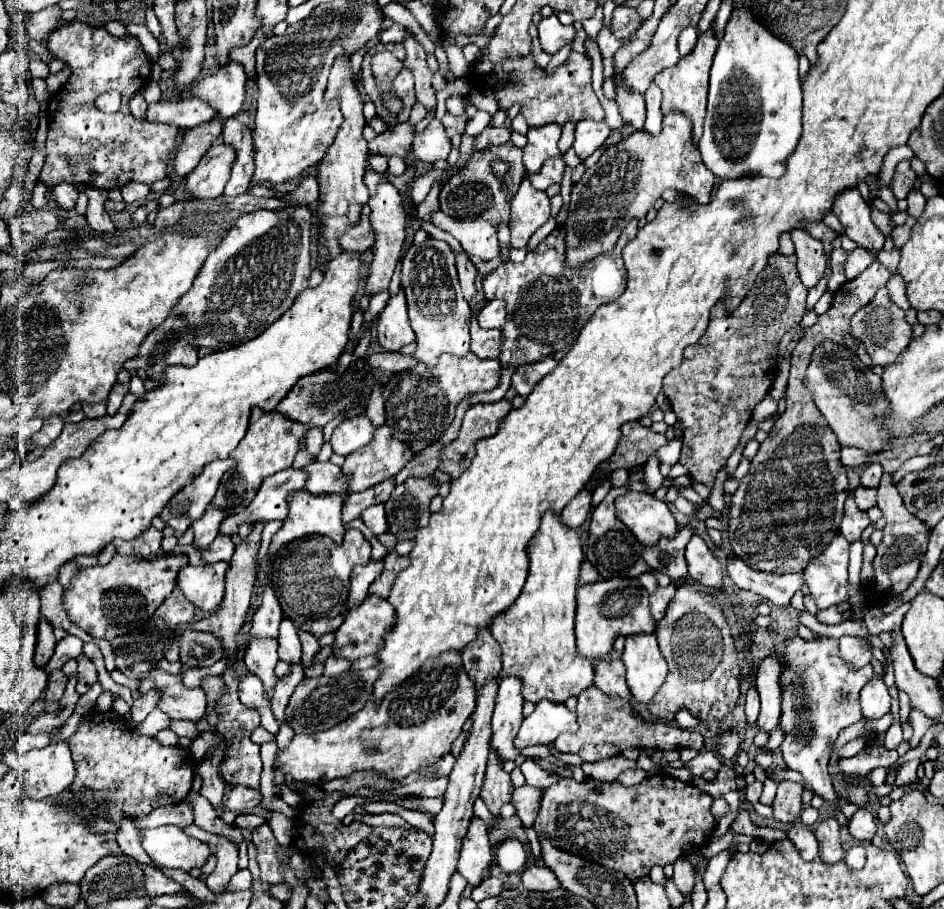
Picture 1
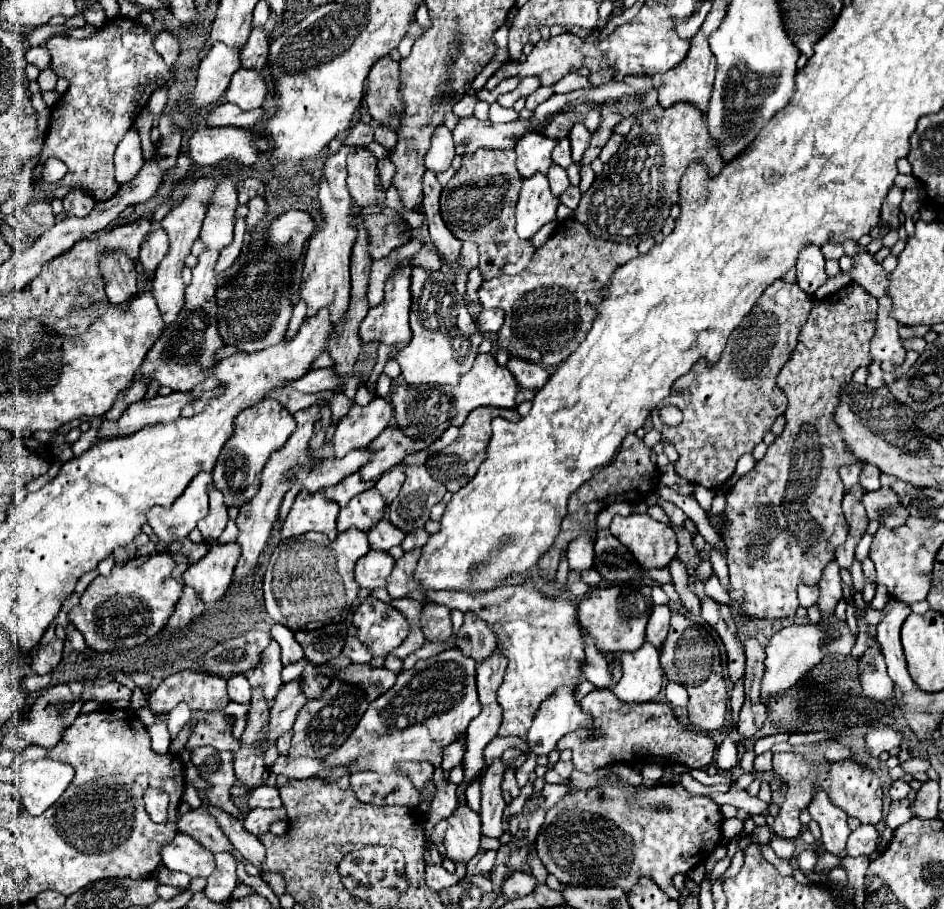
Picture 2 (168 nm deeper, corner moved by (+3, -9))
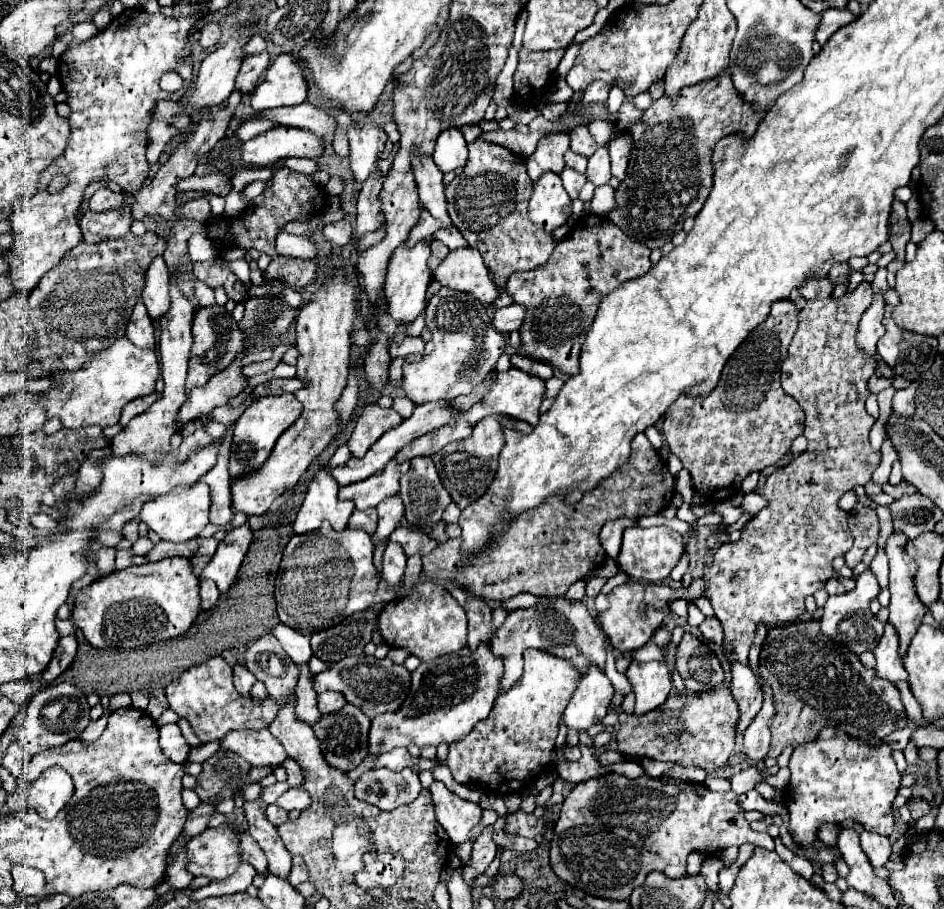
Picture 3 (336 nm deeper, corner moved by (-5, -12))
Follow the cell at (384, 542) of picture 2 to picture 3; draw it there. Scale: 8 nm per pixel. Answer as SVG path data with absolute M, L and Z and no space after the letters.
M400 526L400 528L396 528L392 532L390 540L400 542L408 556L414 556L414 554L424 556L424 554L430 554L430 550L434 550L438 546L438 542L430 538L430 534L422 532L416 526Z

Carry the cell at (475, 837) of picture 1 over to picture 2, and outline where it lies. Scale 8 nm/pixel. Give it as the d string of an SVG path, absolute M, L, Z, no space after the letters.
M458 807L448 817L448 829L444 837L446 855L454 863L468 863L480 851L480 817L468 807Z

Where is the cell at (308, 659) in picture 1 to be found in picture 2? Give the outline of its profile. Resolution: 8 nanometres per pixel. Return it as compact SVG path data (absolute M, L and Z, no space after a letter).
M304 659L304 661L306 661L306 665L304 665L304 673L300 677L300 681L302 681L302 693L308 699L312 699L312 697L318 697L328 687L330 677L318 675L318 671L316 671L318 667L314 663L310 663L308 659Z

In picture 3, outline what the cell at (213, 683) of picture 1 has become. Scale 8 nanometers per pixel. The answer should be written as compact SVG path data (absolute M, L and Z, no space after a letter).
M220 656L186 670L174 682L170 682L164 692L170 708L190 722L194 734L202 742L222 740L232 730L264 730L270 726L270 722L274 722L274 714L278 714L278 704L272 698L256 700L250 694L238 694L232 684L232 668Z

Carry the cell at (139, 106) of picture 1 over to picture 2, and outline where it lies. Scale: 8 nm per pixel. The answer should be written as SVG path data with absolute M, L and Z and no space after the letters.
M132 127L124 135L124 139L118 143L116 153L114 153L114 165L116 165L116 181L118 181L118 185L124 185L130 179L134 179L136 173L140 171L142 163L144 163L144 157L142 157L140 137L138 137L138 131L134 131L134 127Z

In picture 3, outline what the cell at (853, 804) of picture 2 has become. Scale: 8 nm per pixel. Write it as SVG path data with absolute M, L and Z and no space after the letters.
M822 730L814 742L806 746L796 746L788 768L792 770L792 780L786 786L784 804L790 812L790 828L796 832L796 842L800 846L810 846L818 840L818 830L822 824L840 824L844 820L854 820L864 826L864 830L890 836L894 832L892 800L898 794L900 772L892 758L892 748L888 744L870 744L866 738L850 738L840 730Z

